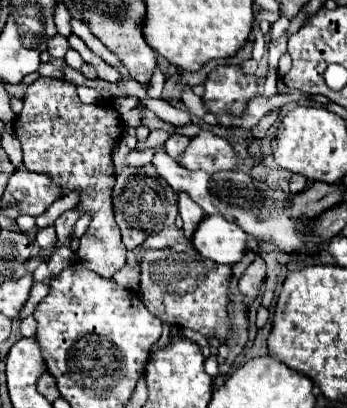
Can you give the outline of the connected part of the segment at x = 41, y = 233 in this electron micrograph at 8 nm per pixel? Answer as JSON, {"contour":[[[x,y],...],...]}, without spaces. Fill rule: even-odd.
{"contour":[[[54,227],[38,229],[38,233],[36,233],[36,243],[40,245],[40,249],[50,249],[50,247],[56,243],[56,231],[54,231]]]}

